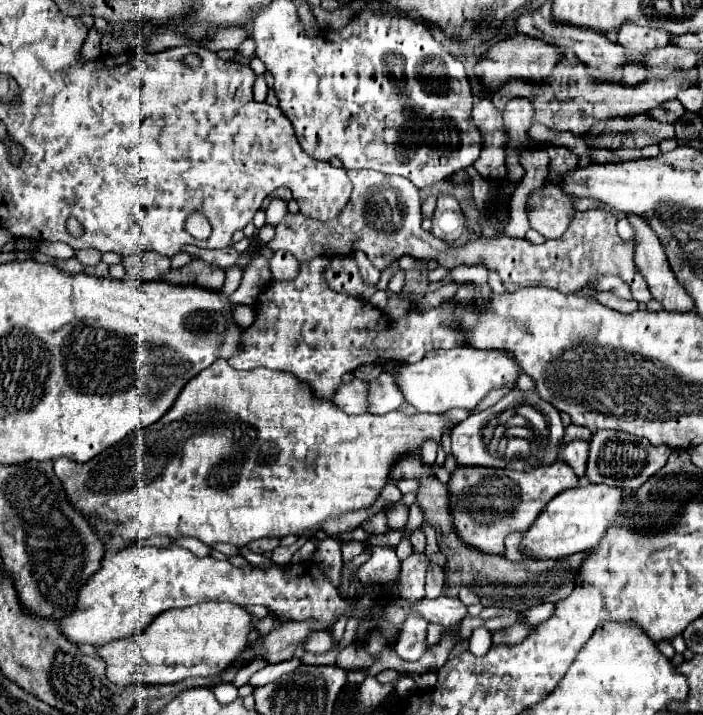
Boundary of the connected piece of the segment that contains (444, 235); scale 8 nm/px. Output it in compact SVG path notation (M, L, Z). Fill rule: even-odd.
M438 195L438 203L436 203L436 211L432 215L432 229L430 233L446 243L454 243L462 231L464 231L464 215L462 209L456 201L456 197L452 195Z

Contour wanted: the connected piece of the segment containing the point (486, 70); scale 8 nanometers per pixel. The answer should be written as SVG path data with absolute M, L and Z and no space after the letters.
M510 35L498 41L486 53L486 57L476 65L474 77L478 77L488 89L498 89L502 83L510 79L524 79L536 83L550 77L552 69L560 63L560 59L562 59L562 47L556 47L554 43L544 43L530 35Z

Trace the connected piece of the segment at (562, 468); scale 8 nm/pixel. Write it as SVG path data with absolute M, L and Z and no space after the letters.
M564 461L536 467L528 473L490 467L458 467L448 481L450 515L456 535L472 549L504 557L504 537L514 531L528 531L546 503L558 493L578 487L580 477Z

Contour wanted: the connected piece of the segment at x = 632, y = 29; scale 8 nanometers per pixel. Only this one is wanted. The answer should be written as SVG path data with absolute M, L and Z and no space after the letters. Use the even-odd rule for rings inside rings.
M624 23L618 31L618 43L636 53L650 53L654 49L670 45L672 35L664 29L638 27L634 23Z

